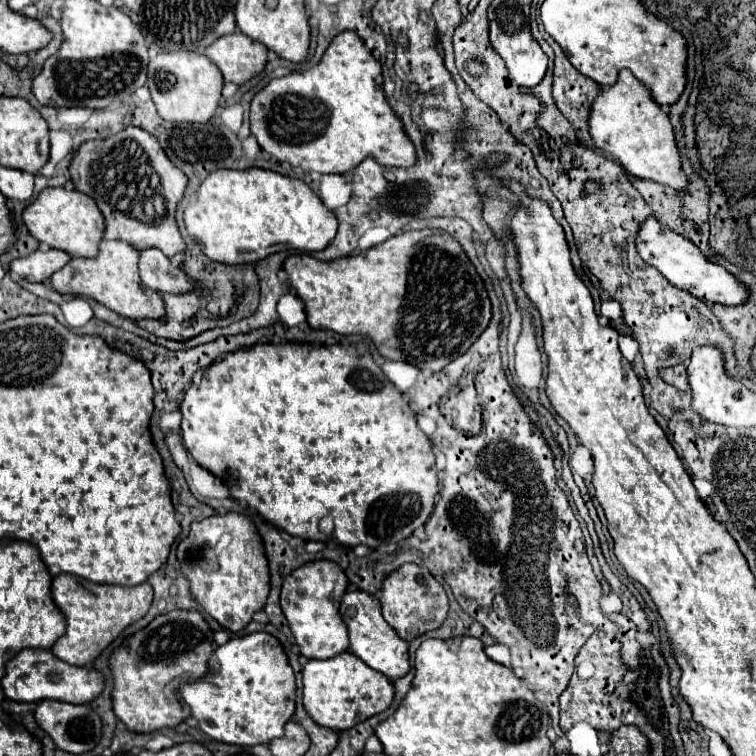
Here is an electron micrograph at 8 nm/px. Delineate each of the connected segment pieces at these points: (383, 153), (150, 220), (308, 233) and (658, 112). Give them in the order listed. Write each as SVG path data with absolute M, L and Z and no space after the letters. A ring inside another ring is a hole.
M343 31L343 33L339 33L339 35L331 41L331 45L327 47L327 51L325 51L321 63L315 65L313 69L309 69L309 71L305 71L305 73L289 73L289 75L285 75L285 77L281 77L281 79L273 79L265 89L261 89L261 91L253 97L249 119L251 119L251 133L255 135L255 139L257 139L257 143L259 143L259 147L261 147L263 151L267 151L269 155L273 155L273 157L275 157L277 161L281 161L281 163L287 161L291 167L303 169L305 173L315 171L315 173L321 173L321 175L329 175L329 173L339 173L339 175L343 175L343 173L353 171L353 169L355 169L363 159L367 159L367 157L373 157L373 159L375 159L379 165L383 165L383 167L413 167L415 161L417 161L415 145L413 145L413 141L407 137L405 127L403 127L403 121L397 117L397 113L393 111L393 107L389 105L389 101L387 101L387 97L385 97L385 93L383 93L383 69L381 69L381 63L373 57L373 53L365 47L363 39L361 39L355 31Z
M129 125L109 139L87 141L75 153L69 171L77 191L93 197L101 207L107 219L107 231L109 219L117 221L117 239L131 243L139 251L149 247L161 249L167 257L185 251L175 211L185 195L189 179L169 161L151 133Z
M251 167L243 171L213 171L201 183L197 201L185 209L185 227L211 261L255 265L287 249L305 253L327 249L337 235L339 221L305 181Z
M621 71L617 83L605 87L601 97L597 97L589 117L589 133L597 149L617 159L629 175L651 179L677 191L683 191L689 185L689 179L681 169L681 153L667 109L653 99L649 87L643 85L631 71Z

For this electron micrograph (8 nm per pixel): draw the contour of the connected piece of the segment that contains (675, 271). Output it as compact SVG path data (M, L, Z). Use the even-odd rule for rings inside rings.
M649 217L649 221L645 221L645 227L641 227L641 233L637 237L637 251L641 253L643 261L657 267L659 273L663 273L669 283L673 283L675 287L681 287L681 289L689 289L695 297L705 299L707 303L741 305L749 299L751 291L739 279L735 279L721 265L709 261L691 239L665 227L655 217Z

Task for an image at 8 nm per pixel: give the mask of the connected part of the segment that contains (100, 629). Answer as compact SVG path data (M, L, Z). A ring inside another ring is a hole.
M61 573L53 577L53 599L65 613L67 631L51 651L71 665L89 665L123 633L123 629L147 615L153 603L153 589L149 583L137 587L99 585L77 575Z

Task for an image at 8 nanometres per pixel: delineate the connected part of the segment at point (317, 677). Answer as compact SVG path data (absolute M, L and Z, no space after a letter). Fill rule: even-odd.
M345 651L331 659L311 659L303 667L303 705L309 717L323 727L345 731L353 725L385 711L395 695L393 681L373 671L357 655Z

